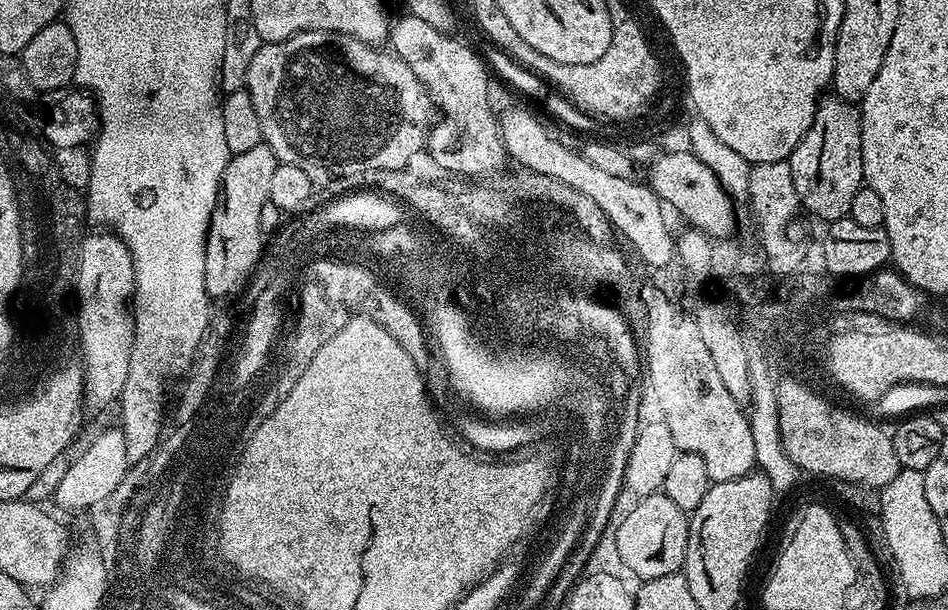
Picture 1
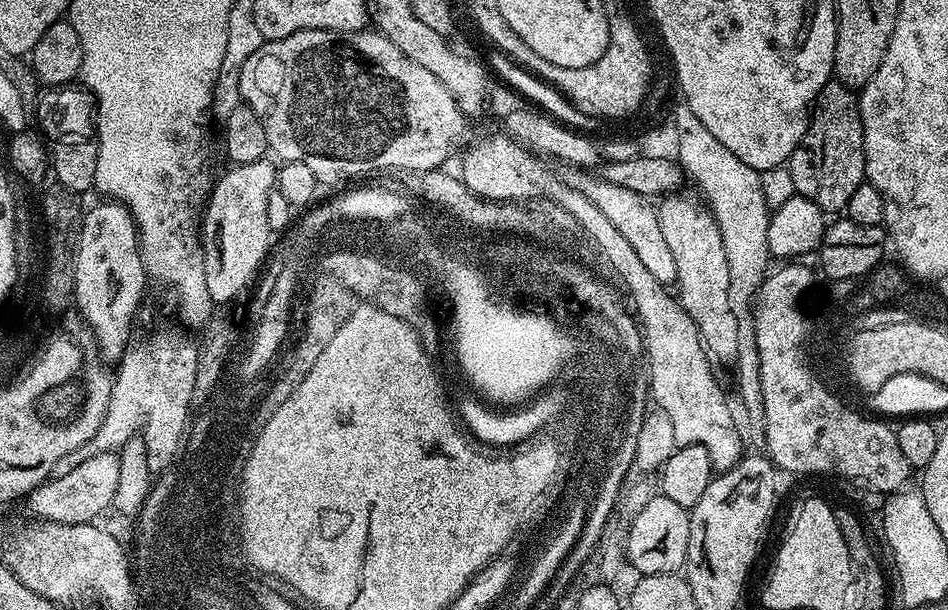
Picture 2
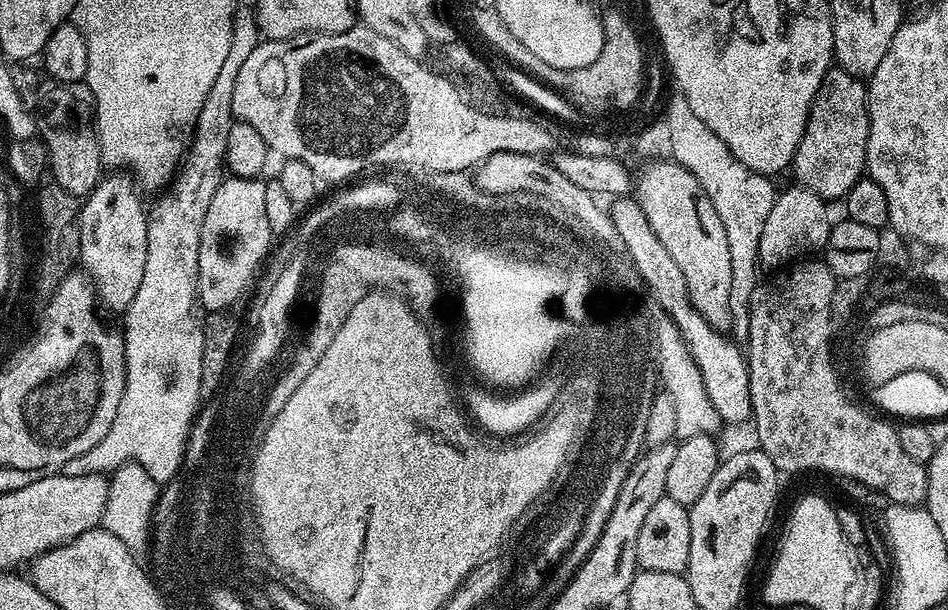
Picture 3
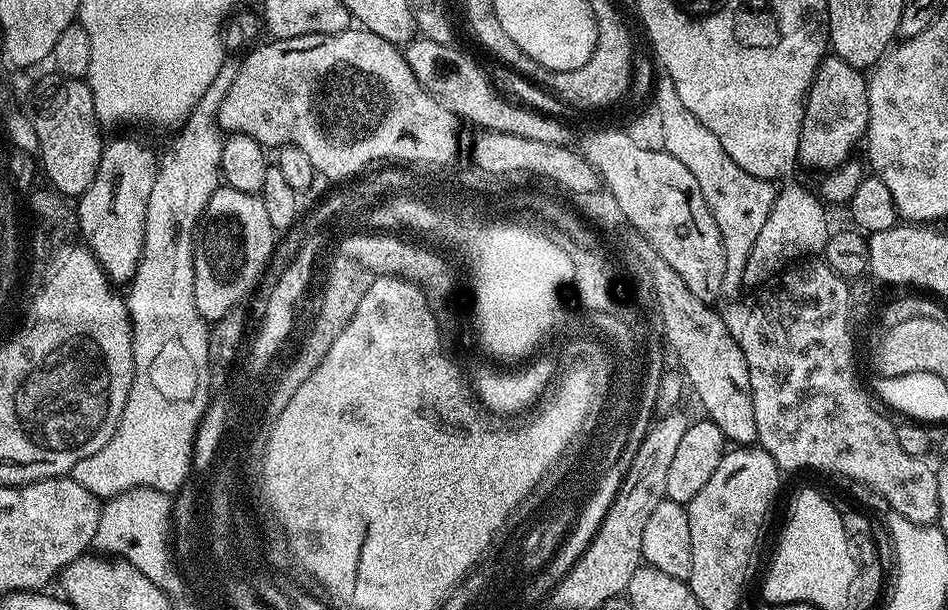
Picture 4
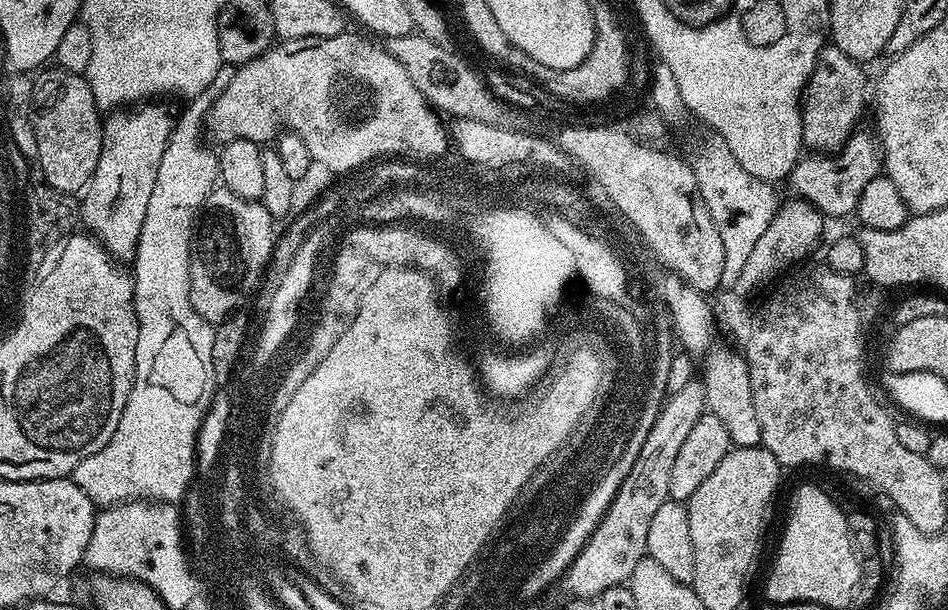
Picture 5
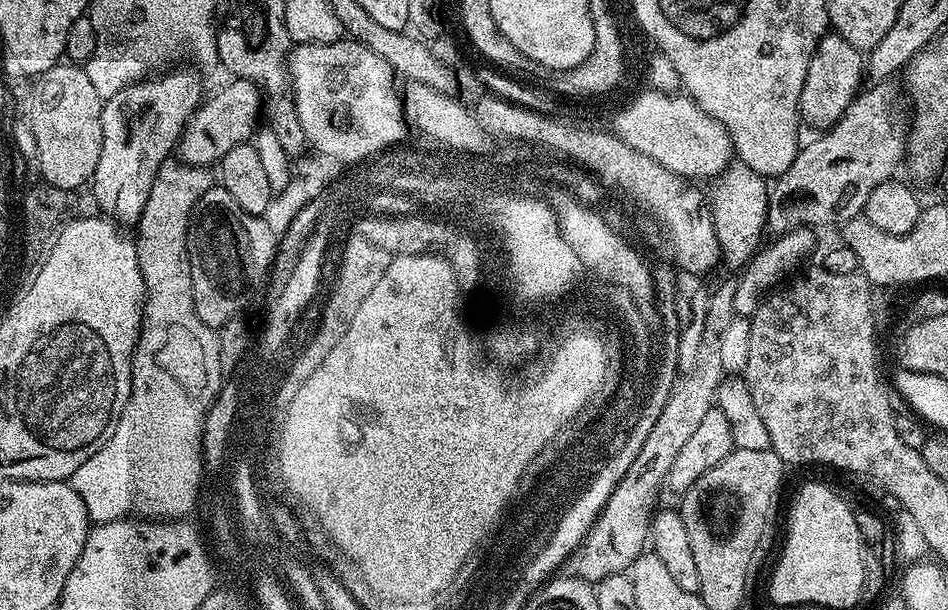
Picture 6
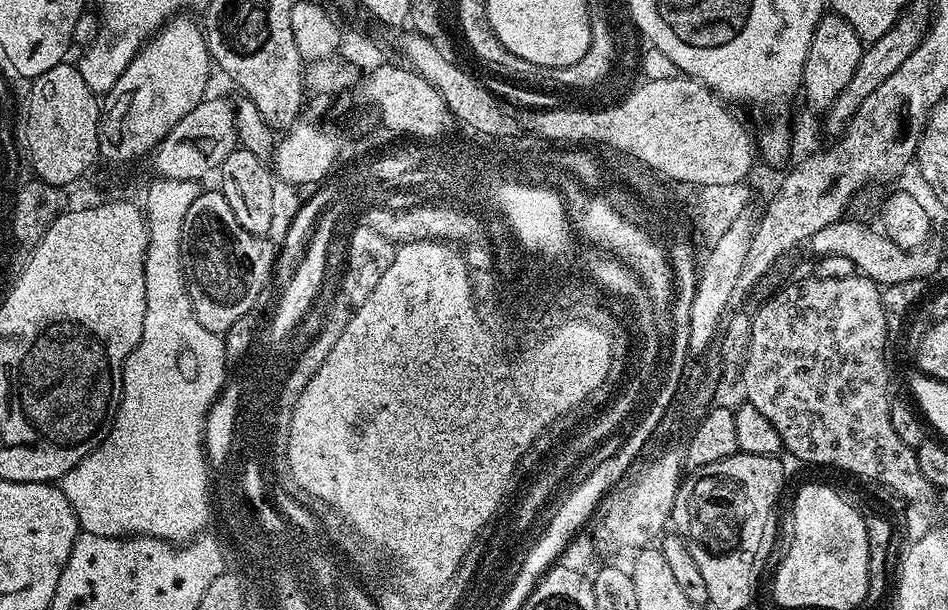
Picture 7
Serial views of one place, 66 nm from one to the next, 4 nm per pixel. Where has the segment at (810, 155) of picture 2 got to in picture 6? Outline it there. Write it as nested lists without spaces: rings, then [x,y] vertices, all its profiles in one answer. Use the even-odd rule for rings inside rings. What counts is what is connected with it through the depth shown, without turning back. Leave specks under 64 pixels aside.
[[[825,34],[818,42],[810,58],[810,70],[806,70],[806,82],[802,82],[800,95],[800,119],[805,125],[818,130],[832,129],[846,114],[847,107],[861,91],[860,79],[866,76],[866,56],[859,52],[846,38]]]

